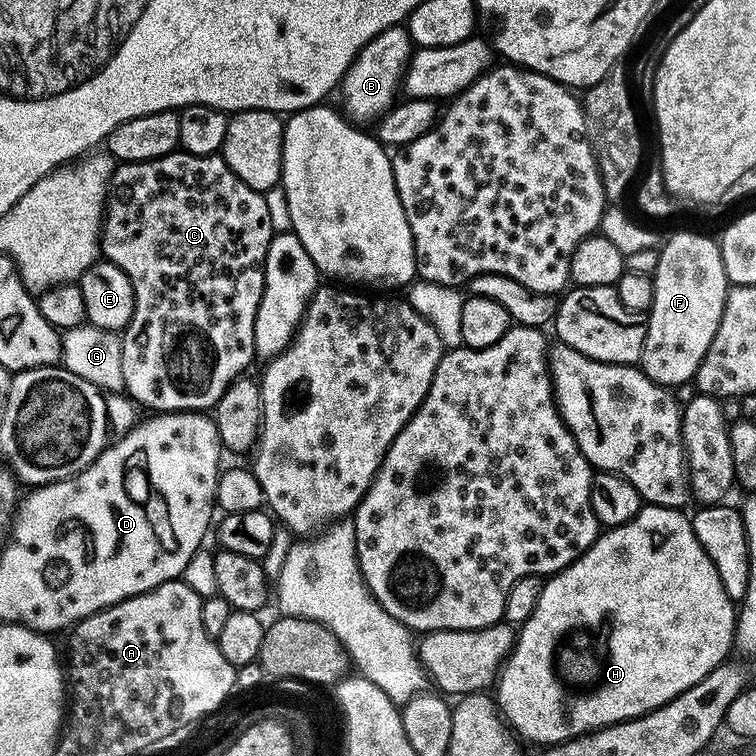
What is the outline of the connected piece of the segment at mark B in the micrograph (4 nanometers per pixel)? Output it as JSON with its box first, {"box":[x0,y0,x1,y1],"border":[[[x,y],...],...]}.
{"box":[342,26,414,122],"border":[[[404,26],[387,28],[382,30],[377,36],[357,52],[356,57],[352,60],[351,66],[348,68],[348,73],[344,75],[342,81],[342,92],[344,88],[344,108],[353,121],[364,122],[360,120],[370,120],[376,122],[384,115],[388,109],[392,108],[397,103],[397,94],[401,91],[401,80],[404,78],[404,72],[407,70],[408,62],[412,57],[414,45],[411,36],[408,35],[408,29]]]}

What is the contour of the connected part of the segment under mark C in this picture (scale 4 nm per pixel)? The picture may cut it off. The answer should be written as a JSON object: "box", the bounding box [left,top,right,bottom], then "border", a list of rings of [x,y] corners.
{"box":[100,150,274,413],"border":[[[177,150],[168,156],[163,156],[157,160],[147,160],[146,162],[130,162],[129,164],[117,163],[112,170],[112,183],[108,190],[108,198],[104,206],[104,223],[100,229],[100,251],[103,259],[112,263],[116,267],[120,267],[128,276],[133,284],[134,306],[133,316],[130,318],[127,327],[122,332],[121,339],[121,356],[122,356],[122,378],[124,379],[123,391],[141,409],[152,408],[153,413],[161,412],[199,412],[201,410],[215,409],[216,403],[222,398],[222,394],[236,380],[241,379],[245,375],[244,372],[252,364],[252,359],[257,359],[258,353],[254,346],[254,318],[258,314],[258,306],[262,302],[262,290],[264,289],[264,263],[268,257],[270,250],[270,242],[274,235],[274,227],[272,228],[272,212],[268,209],[269,197],[262,192],[254,191],[250,186],[246,186],[246,182],[242,182],[242,178],[238,178],[238,174],[234,174],[234,170],[230,170],[230,166],[224,160],[223,155],[215,156],[195,156],[183,150]]]}

